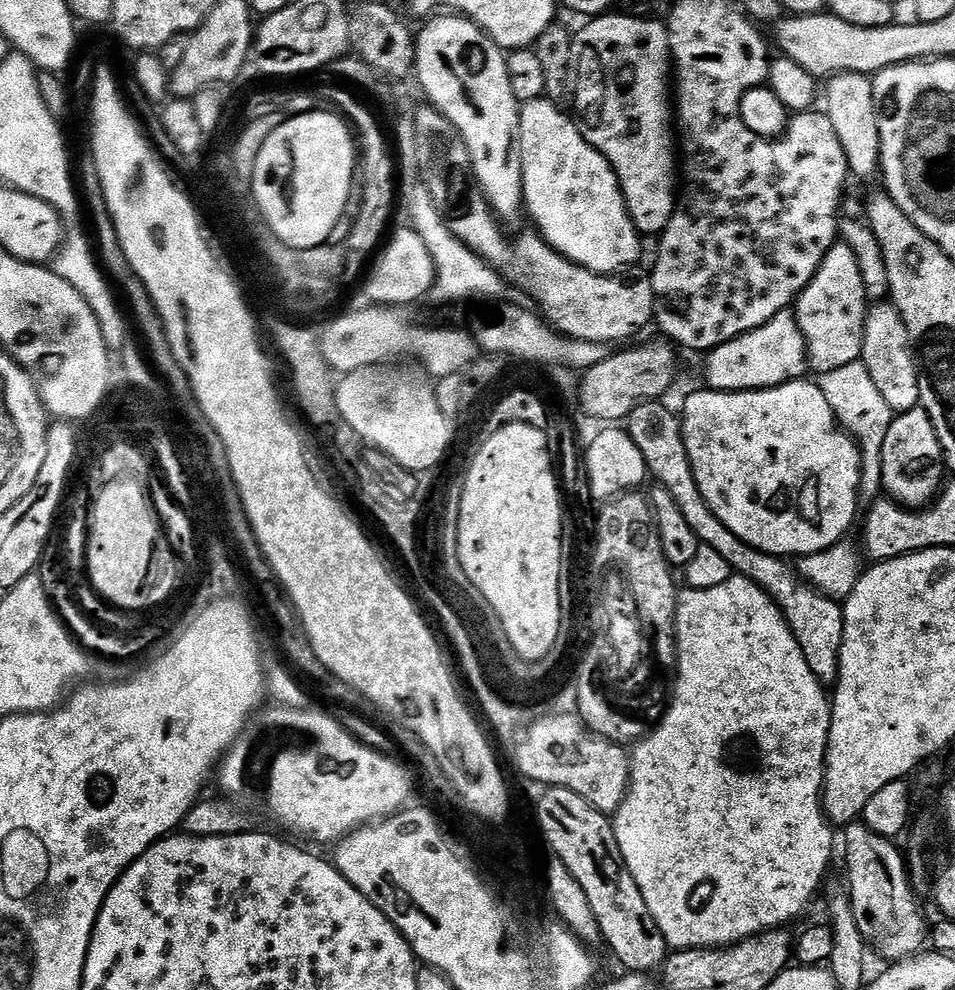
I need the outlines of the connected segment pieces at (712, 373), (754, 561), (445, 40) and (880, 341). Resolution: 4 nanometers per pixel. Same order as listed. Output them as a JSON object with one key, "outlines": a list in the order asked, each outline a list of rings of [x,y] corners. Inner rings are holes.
{"outlines":[[[[792,310],[774,314],[774,318],[770,318],[766,326],[758,326],[758,330],[750,330],[730,342],[722,342],[722,346],[707,353],[706,360],[708,365],[704,372],[708,375],[707,387],[717,392],[754,392],[757,388],[776,388],[790,380],[801,379],[809,371],[806,341],[802,338],[802,330]]],[[[648,400],[640,404],[628,415],[626,430],[630,438],[634,438],[634,446],[642,450],[642,458],[646,458],[651,479],[659,487],[664,488],[674,498],[678,510],[682,510],[682,518],[690,525],[690,530],[701,544],[718,550],[726,562],[730,562],[733,573],[745,576],[780,607],[786,618],[798,646],[802,646],[802,654],[806,654],[806,662],[814,678],[825,686],[835,685],[840,677],[840,651],[842,650],[842,634],[844,633],[844,609],[839,599],[819,592],[814,584],[809,584],[795,567],[792,568],[787,559],[771,556],[751,548],[742,538],[738,538],[710,510],[706,498],[702,498],[702,490],[698,490],[698,482],[694,478],[694,470],[686,454],[685,429],[682,420],[675,416],[664,402]]],[[[437,14],[427,21],[428,24],[415,37],[416,62],[414,69],[415,79],[420,79],[420,84],[424,87],[424,92],[428,95],[427,103],[433,108],[437,108],[456,128],[456,133],[464,139],[464,145],[468,151],[468,162],[472,179],[477,188],[483,192],[488,200],[493,212],[501,221],[516,220],[525,211],[524,207],[524,183],[522,182],[522,158],[520,157],[520,105],[514,98],[514,90],[510,90],[510,74],[508,73],[508,58],[505,49],[499,48],[489,36],[473,20],[468,20],[465,16],[455,14]]],[[[876,302],[869,307],[864,323],[864,341],[862,342],[862,354],[866,370],[870,370],[870,379],[878,391],[882,393],[882,399],[890,405],[893,414],[909,412],[921,407],[920,402],[920,366],[915,348],[912,346],[912,339],[906,330],[906,322],[902,322],[902,314],[891,304],[891,302]]]]}

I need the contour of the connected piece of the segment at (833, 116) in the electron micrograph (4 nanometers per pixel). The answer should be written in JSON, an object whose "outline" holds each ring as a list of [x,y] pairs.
{"outline":[[[843,72],[827,81],[828,93],[823,93],[822,100],[828,103],[826,118],[842,142],[846,154],[848,171],[853,177],[868,180],[880,172],[880,135],[878,134],[878,114],[874,106],[872,80],[857,72]]]}

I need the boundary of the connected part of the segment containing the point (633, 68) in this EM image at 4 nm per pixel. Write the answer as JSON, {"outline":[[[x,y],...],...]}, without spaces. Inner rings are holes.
{"outline":[[[605,14],[589,19],[585,23],[588,25],[575,33],[572,42],[574,105],[580,111],[581,134],[590,146],[603,154],[606,162],[610,162],[618,178],[634,226],[644,236],[659,237],[678,203],[678,144],[674,139],[674,100],[670,95],[670,69],[674,61],[668,47],[667,27],[656,28],[652,18],[620,15],[624,14]]]}

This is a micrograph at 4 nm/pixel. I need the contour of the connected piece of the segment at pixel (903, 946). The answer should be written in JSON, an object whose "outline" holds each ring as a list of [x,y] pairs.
{"outline":[[[853,822],[843,829],[844,832],[844,860],[848,863],[848,885],[846,891],[852,898],[854,919],[858,922],[858,930],[862,930],[865,940],[873,949],[876,948],[888,959],[888,962],[907,960],[925,951],[930,940],[930,924],[924,921],[920,913],[920,904],[916,901],[914,885],[906,863],[905,853],[895,848],[893,841],[886,836],[874,834],[862,822]]]}

